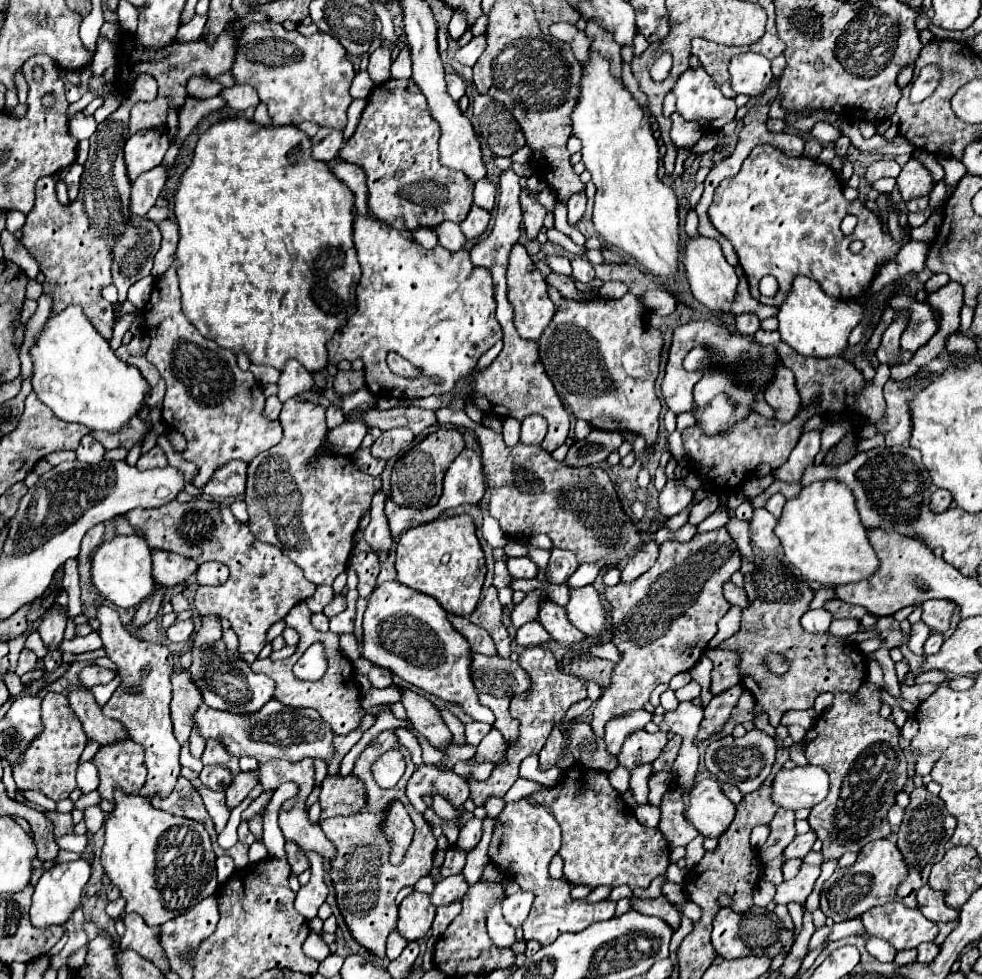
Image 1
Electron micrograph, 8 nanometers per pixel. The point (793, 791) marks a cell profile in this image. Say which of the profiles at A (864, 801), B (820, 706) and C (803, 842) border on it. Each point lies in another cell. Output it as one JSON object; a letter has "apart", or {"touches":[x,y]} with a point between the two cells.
{"A":{"touches":[828,781]},"B":"apart","C":"apart"}

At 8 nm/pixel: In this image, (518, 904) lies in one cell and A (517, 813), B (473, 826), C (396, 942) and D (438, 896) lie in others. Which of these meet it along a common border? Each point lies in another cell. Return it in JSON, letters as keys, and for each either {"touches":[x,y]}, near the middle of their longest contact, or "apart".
{"A":{"touches":[531,905]},"B":"apart","C":"apart","D":"apart"}

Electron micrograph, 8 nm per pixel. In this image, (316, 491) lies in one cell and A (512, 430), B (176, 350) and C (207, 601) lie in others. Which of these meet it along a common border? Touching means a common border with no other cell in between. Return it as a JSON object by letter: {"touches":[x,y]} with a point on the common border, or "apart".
{"A":"apart","B":{"touches":[273,445]},"C":{"touches":[283,552]}}

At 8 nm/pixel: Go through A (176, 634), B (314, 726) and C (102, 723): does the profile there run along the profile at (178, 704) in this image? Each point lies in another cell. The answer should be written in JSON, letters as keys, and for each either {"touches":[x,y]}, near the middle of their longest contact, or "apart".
{"A":"apart","B":{"touches":[195,713]},"C":"apart"}

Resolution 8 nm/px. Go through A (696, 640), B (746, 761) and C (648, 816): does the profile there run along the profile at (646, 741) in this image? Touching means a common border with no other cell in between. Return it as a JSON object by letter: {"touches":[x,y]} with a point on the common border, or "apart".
{"A":"apart","B":"apart","C":"apart"}

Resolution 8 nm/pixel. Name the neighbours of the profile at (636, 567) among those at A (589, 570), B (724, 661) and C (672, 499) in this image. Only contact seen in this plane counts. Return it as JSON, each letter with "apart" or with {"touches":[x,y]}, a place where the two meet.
{"A":"apart","B":"apart","C":"apart"}

